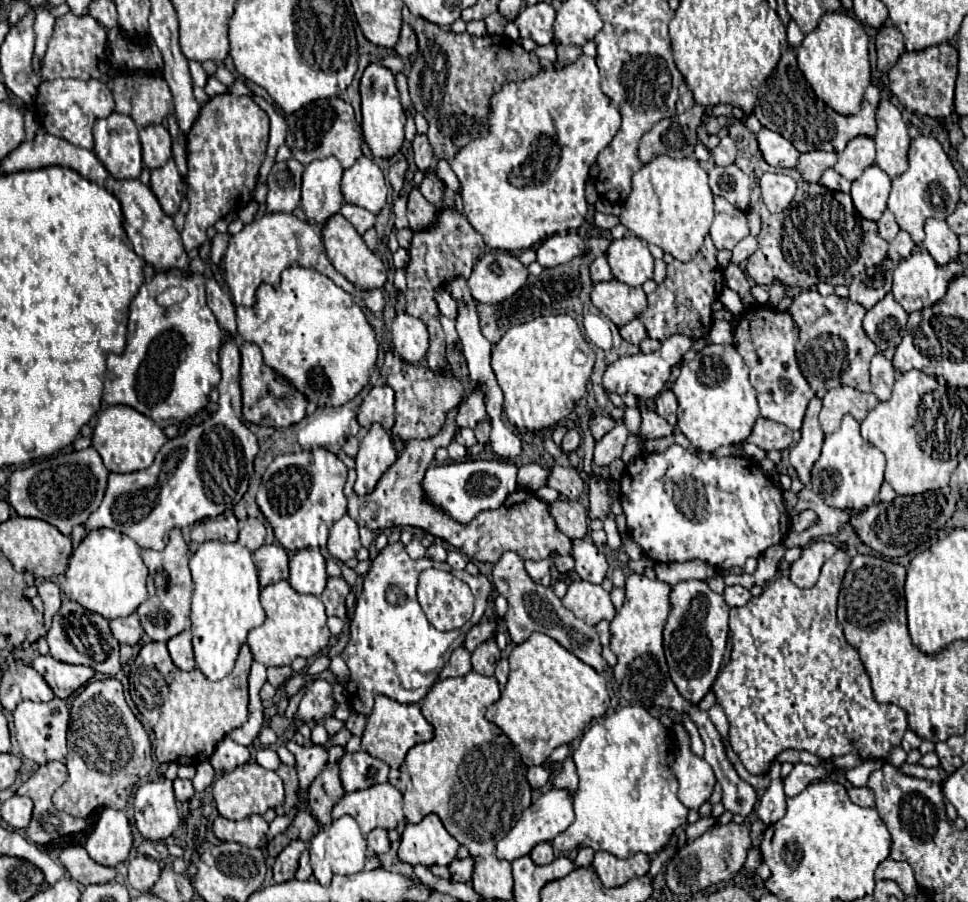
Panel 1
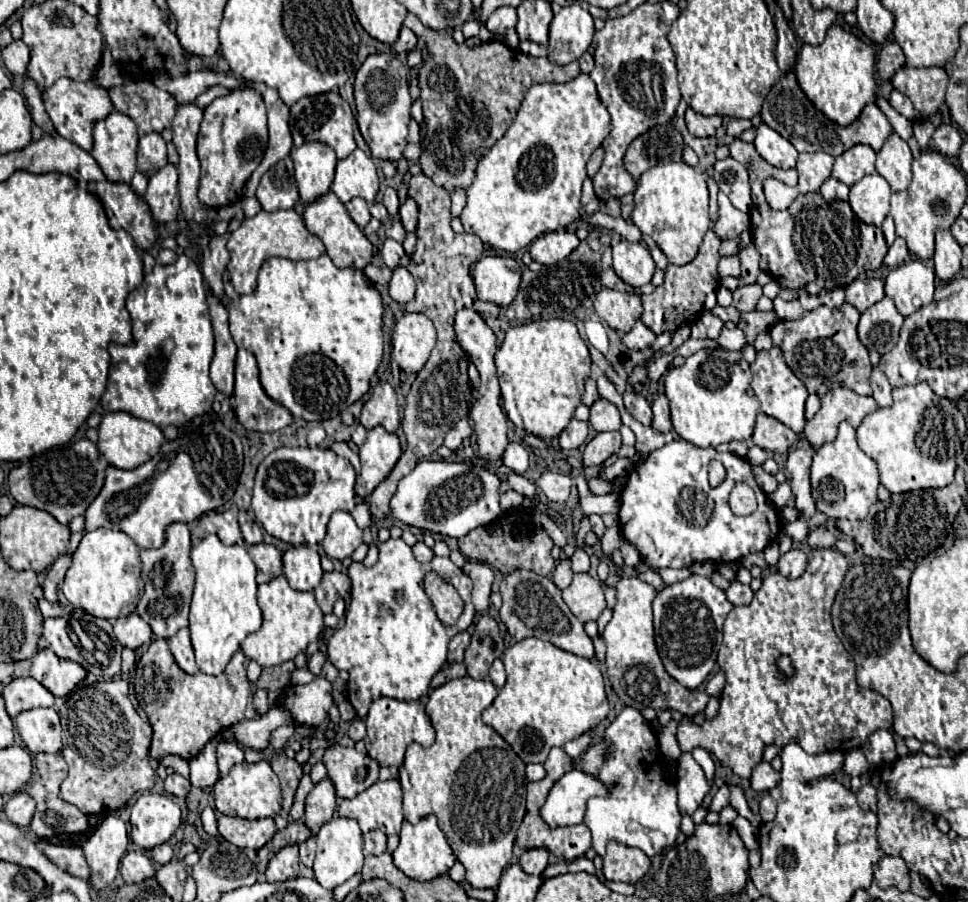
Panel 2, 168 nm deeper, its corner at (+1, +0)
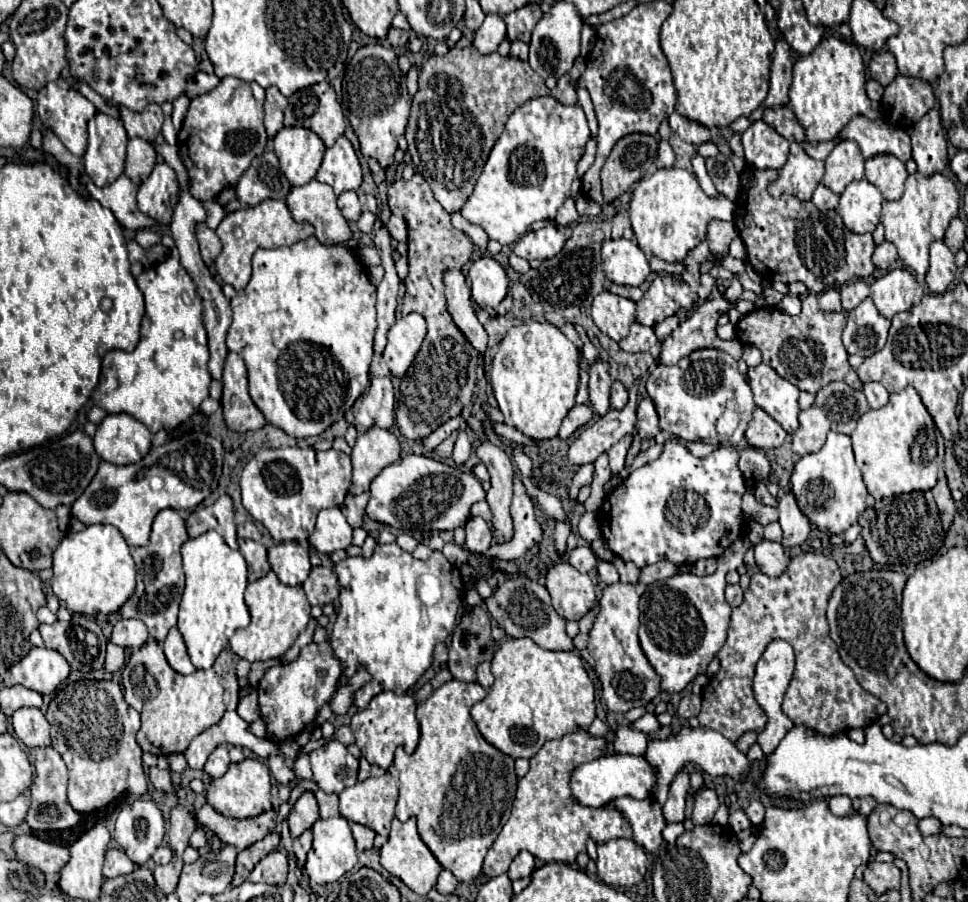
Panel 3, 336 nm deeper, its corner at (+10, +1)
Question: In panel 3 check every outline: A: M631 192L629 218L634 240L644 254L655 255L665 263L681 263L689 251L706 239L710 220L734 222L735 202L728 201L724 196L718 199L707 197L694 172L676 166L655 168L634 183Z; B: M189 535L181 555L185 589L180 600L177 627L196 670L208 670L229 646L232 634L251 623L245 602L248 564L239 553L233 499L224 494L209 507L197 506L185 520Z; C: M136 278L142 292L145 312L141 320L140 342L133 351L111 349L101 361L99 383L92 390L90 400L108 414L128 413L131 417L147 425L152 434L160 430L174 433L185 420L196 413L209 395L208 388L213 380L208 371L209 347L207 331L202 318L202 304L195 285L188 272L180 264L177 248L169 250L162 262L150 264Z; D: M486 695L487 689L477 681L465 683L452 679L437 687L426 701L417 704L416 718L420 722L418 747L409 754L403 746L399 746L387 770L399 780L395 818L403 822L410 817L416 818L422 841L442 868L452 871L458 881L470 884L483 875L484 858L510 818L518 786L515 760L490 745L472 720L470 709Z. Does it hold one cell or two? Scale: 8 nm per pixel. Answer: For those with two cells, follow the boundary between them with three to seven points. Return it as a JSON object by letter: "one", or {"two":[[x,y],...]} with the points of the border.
{"A":"one","B":{"two":[[189,538],[198,536],[208,529],[213,529],[229,546],[238,550]]},"C":"one","D":"one"}

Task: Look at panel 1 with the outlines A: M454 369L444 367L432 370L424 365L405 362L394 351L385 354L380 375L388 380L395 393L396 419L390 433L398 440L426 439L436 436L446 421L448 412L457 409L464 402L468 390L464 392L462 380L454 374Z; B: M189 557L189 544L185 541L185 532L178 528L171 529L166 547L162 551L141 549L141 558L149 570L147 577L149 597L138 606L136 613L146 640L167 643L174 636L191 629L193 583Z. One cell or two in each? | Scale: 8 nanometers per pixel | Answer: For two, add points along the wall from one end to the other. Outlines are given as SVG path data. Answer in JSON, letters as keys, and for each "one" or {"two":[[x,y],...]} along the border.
{"A":"one","B":"one"}

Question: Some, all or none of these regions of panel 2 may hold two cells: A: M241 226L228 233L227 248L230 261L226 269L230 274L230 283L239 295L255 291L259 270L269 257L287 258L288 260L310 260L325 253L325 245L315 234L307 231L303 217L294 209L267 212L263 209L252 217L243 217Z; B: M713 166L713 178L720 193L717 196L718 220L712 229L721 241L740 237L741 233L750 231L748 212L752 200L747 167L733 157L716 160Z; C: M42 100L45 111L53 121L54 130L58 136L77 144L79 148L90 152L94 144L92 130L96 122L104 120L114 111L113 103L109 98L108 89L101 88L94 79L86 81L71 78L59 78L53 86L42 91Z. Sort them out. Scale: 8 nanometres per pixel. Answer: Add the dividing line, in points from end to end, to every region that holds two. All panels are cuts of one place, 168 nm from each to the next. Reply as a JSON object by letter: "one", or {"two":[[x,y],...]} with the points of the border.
{"A":"one","B":{"two":[[720,192],[723,192],[736,207],[747,213]]},"C":"one"}

